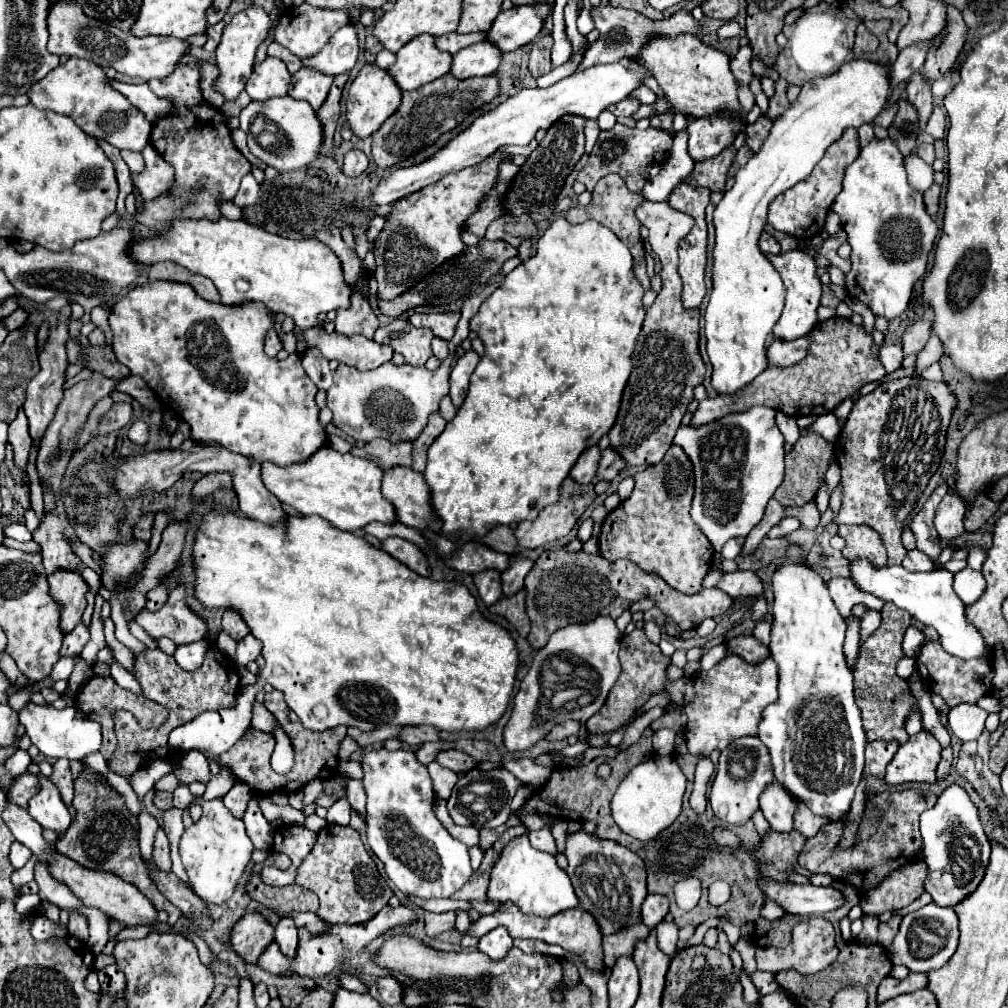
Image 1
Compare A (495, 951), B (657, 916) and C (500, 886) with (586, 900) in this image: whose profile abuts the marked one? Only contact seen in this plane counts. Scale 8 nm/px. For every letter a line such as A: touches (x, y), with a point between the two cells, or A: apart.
A: apart
B: touches (640, 907)
C: touches (572, 886)

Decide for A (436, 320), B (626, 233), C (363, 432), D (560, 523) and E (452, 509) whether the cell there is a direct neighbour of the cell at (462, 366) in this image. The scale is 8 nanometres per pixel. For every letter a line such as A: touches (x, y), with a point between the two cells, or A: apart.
A: apart
B: apart
C: touches (449, 379)
D: apart
E: touches (469, 383)

